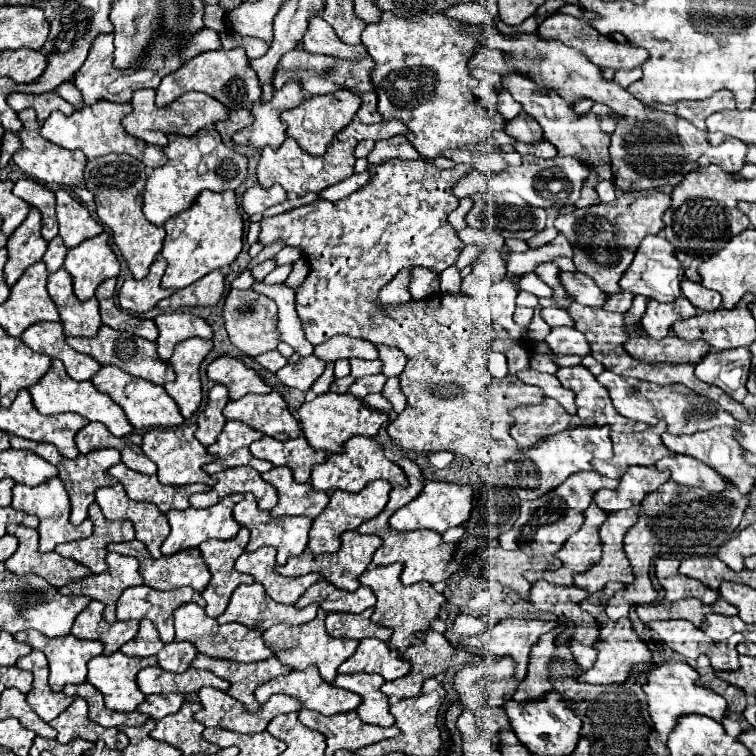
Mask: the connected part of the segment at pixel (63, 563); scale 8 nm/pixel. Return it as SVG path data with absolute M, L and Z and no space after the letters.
M14 524L6 528L6 532L18 538L18 550L4 562L10 572L18 576L28 576L28 574L42 576L56 588L86 578L90 574L90 568L70 558L64 558L56 552L42 554L38 550L38 532L34 528Z

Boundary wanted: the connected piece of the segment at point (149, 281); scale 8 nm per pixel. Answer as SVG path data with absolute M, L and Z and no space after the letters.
M158 256L152 266L150 266L150 272L146 278L142 280L134 280L134 278L128 278L122 288L120 288L120 294L118 294L118 300L120 300L120 306L128 312L134 312L134 314L142 314L142 312L148 312L152 310L162 298L170 296L172 290L164 290L160 288L160 280L162 280L162 274L166 270L166 260L162 256Z

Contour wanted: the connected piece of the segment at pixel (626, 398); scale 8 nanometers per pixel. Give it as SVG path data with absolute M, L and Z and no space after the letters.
M608 370L598 376L598 382L608 390L610 398L612 398L612 404L614 404L614 408L616 408L618 414L622 414L622 416L626 416L630 420L640 420L640 412L642 412L640 406L646 406L642 418L644 420L648 418L648 424L654 424L652 420L654 420L654 414L656 414L658 418L662 418L668 424L668 432L670 434L678 434L678 436L680 434L694 434L694 432L710 430L710 428L720 426L720 424L726 424L726 426L736 426L738 424L718 404L706 400L704 396L700 396L696 392L690 392L690 388L686 388L682 384L658 386L658 384L652 384L652 382L624 378L624 376L618 376L618 374L608 372Z

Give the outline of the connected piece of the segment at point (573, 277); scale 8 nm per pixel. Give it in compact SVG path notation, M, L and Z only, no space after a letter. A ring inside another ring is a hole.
M562 272L560 280L576 303L584 304L584 306L604 306L608 294L600 290L594 284L594 280L590 280L590 276L582 272Z

